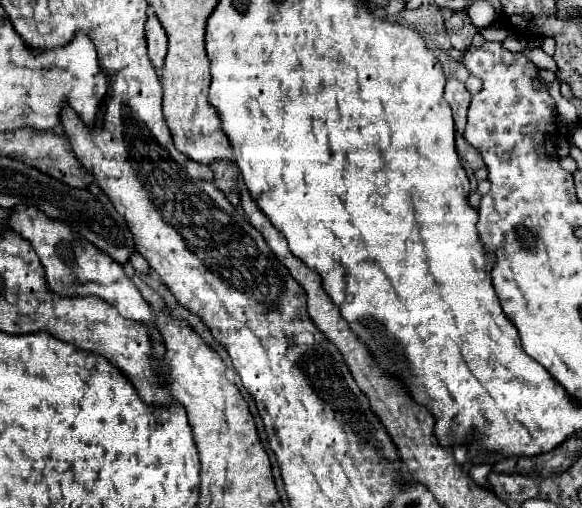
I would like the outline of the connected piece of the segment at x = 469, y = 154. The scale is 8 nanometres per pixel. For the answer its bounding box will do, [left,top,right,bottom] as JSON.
[456,135,486,181]

